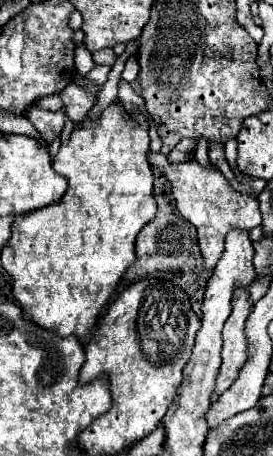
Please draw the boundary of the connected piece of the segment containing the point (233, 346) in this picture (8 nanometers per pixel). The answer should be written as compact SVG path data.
M243 289L239 291L239 295L235 295L233 313L223 327L223 351L221 351L223 365L215 381L215 393L225 393L229 385L233 383L239 367L243 367L243 363L247 361L247 353L245 353L247 343L243 339L243 323L249 313L251 313L251 307L247 307L247 289Z

